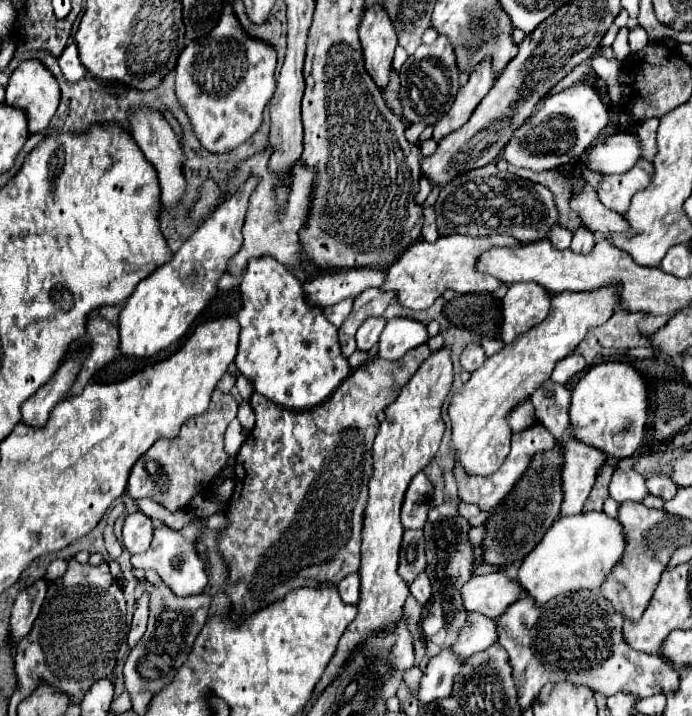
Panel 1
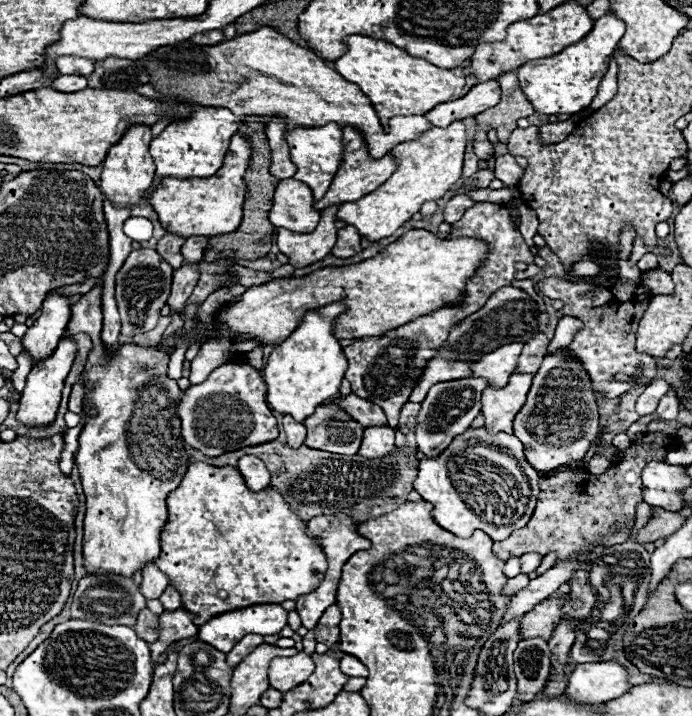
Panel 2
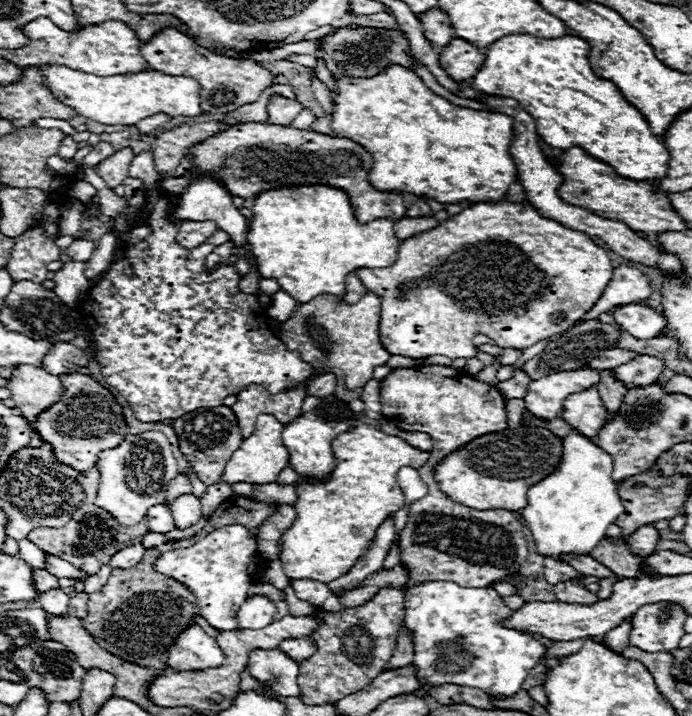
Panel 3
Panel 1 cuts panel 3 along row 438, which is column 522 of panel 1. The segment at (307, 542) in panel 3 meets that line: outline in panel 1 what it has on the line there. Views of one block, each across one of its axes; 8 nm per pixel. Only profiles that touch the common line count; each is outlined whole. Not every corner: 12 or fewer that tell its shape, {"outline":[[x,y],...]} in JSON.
{"outline":[[616,290],[554,294],[544,322],[452,396],[452,460],[502,466],[508,414],[614,314]]}

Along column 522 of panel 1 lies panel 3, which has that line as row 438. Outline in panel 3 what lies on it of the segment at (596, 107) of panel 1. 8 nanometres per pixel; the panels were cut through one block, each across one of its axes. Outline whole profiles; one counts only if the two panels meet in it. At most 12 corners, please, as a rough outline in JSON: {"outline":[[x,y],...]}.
{"outline":[[162,432],[98,454],[96,504],[124,526],[178,476]]}

